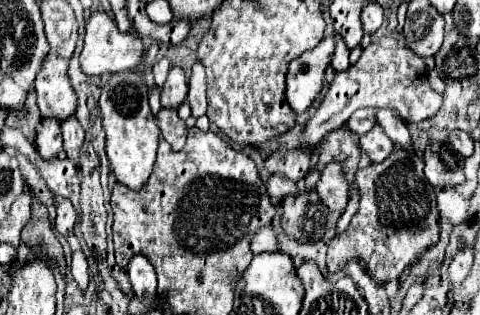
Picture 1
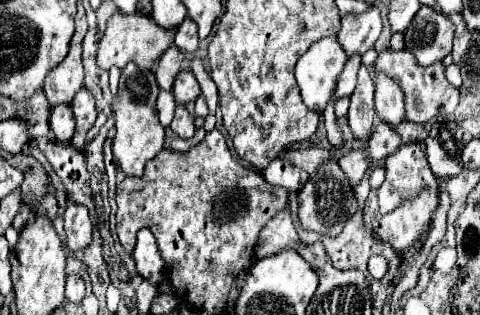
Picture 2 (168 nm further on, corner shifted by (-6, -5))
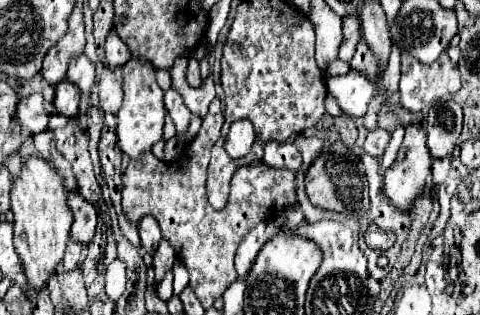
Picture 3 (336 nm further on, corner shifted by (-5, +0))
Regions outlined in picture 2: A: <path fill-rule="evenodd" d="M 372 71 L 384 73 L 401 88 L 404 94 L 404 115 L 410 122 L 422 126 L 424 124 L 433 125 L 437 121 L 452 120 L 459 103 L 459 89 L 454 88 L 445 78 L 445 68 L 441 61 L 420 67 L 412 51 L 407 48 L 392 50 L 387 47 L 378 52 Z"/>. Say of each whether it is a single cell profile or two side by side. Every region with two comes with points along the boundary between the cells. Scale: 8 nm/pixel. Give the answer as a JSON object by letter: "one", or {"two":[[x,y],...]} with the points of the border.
{"A":"one"}

